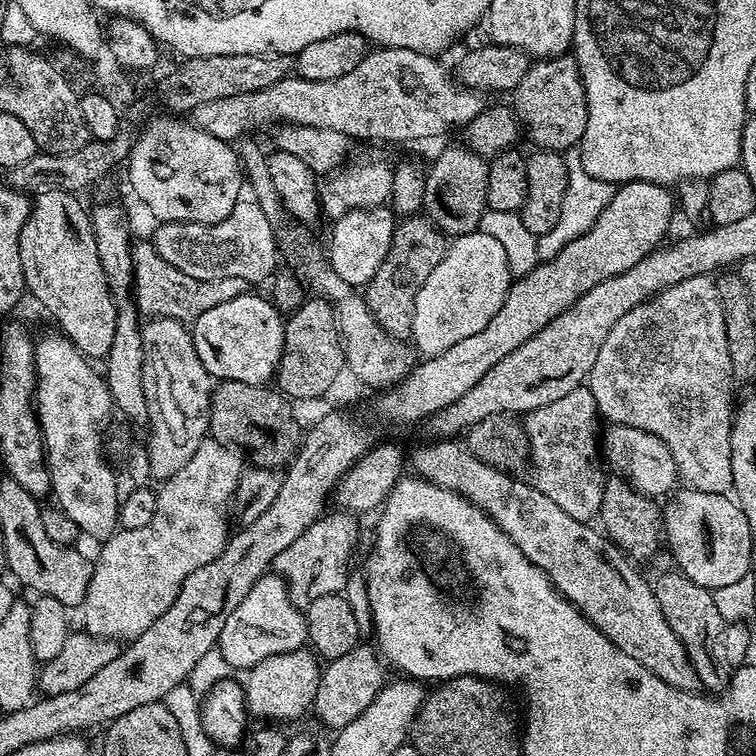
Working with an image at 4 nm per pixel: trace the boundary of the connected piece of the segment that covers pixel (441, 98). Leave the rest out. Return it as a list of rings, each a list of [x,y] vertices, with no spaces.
[[[381,48],[369,51],[366,58],[362,58],[362,62],[358,62],[358,66],[354,66],[354,70],[350,70],[350,74],[342,74],[342,78],[334,78],[333,80],[304,80],[298,74],[290,74],[282,82],[274,82],[274,86],[270,86],[264,90],[254,90],[248,94],[234,94],[230,98],[214,98],[214,102],[202,102],[197,108],[193,108],[190,113],[191,123],[197,128],[206,130],[210,134],[214,134],[214,138],[219,140],[227,140],[229,142],[239,141],[241,138],[252,134],[255,128],[260,128],[263,124],[272,124],[271,126],[279,126],[281,124],[297,124],[298,126],[314,126],[322,130],[338,130],[342,134],[346,134],[353,141],[356,140],[381,140],[384,144],[408,144],[411,140],[428,140],[431,136],[440,136],[443,132],[448,132],[451,128],[461,129],[475,116],[483,112],[486,107],[485,97],[481,95],[475,88],[466,88],[459,83],[455,75],[452,76],[439,64],[436,56],[428,56],[424,52],[415,52],[414,50],[406,50],[405,48]]]

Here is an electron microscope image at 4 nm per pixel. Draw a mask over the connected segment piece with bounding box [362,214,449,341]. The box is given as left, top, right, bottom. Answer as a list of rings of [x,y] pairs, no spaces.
[[[417,214],[397,223],[390,250],[386,250],[386,258],[382,258],[378,274],[370,278],[362,292],[370,314],[374,314],[378,326],[382,326],[386,334],[403,341],[411,337],[414,326],[414,302],[418,298],[418,290],[422,290],[422,282],[430,278],[434,266],[442,262],[448,246],[449,241],[444,233],[428,219],[427,215]]]

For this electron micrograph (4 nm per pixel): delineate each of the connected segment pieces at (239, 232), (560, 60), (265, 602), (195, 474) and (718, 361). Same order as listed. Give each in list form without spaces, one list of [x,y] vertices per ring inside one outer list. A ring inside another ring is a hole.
[[[254,202],[236,204],[232,213],[217,224],[165,220],[159,227],[154,237],[156,253],[194,278],[246,278],[256,282],[269,275],[268,280],[277,271],[276,231]]]
[[[575,55],[537,59],[511,93],[510,104],[526,136],[536,143],[533,145],[537,149],[564,154],[575,149],[582,134],[586,134],[586,90],[580,80],[580,67]]]
[[[265,574],[254,586],[250,586],[250,594],[242,598],[238,606],[234,606],[234,614],[226,618],[226,626],[222,626],[219,649],[222,658],[228,663],[229,669],[247,670],[266,658],[274,658],[274,654],[293,652],[308,644],[308,621],[305,613],[290,598],[288,588],[282,577],[275,574]]]
[[[211,438],[204,439],[185,468],[159,485],[158,491],[156,492],[158,510],[154,510],[154,522],[150,522],[150,526],[142,530],[126,530],[125,528],[120,528],[116,535],[111,536],[108,540],[103,541],[103,543],[99,545],[100,557],[95,557],[92,566],[90,586],[86,590],[86,598],[82,605],[82,613],[84,612],[83,631],[89,632],[91,636],[98,636],[101,640],[131,642],[135,640],[137,636],[141,636],[154,622],[158,622],[158,618],[162,618],[162,614],[166,614],[168,607],[178,598],[178,590],[182,586],[182,582],[186,582],[186,578],[190,578],[190,574],[194,574],[194,570],[199,570],[201,566],[206,566],[206,562],[214,562],[214,558],[218,558],[218,554],[222,554],[222,550],[228,545],[228,537],[230,535],[228,512],[230,516],[230,509],[233,507],[234,497],[236,495],[236,487],[238,486],[240,475],[244,472],[245,467],[246,456],[241,449],[230,444],[223,444]]]
[[[695,276],[683,279],[667,290],[654,295],[646,303],[640,303],[634,309],[627,311],[611,327],[602,347],[598,350],[597,361],[591,367],[586,386],[594,396],[597,413],[611,425],[620,424],[630,426],[632,429],[646,430],[661,438],[663,444],[674,455],[677,473],[681,479],[691,488],[696,488],[702,493],[722,493],[731,491],[733,484],[733,470],[730,461],[730,438],[732,437],[732,417],[734,415],[734,400],[732,404],[732,390],[736,388],[733,378],[732,355],[726,341],[725,314],[722,312],[721,296],[718,294],[715,281],[709,276]]]

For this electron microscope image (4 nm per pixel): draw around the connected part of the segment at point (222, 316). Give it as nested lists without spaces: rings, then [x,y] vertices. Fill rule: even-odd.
[[[255,294],[230,298],[230,302],[222,302],[222,306],[213,306],[212,309],[206,310],[206,314],[199,316],[191,325],[194,350],[197,351],[202,366],[217,381],[233,380],[267,385],[275,377],[284,353],[284,321],[285,317],[271,299],[263,300]]]

